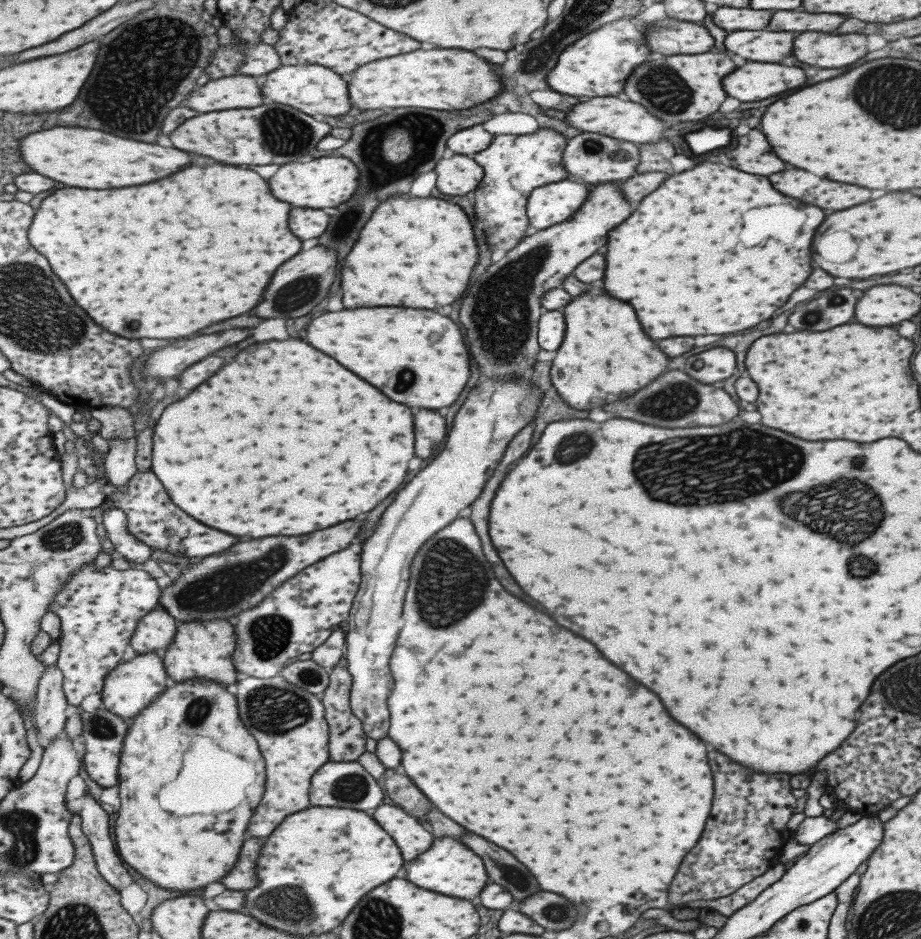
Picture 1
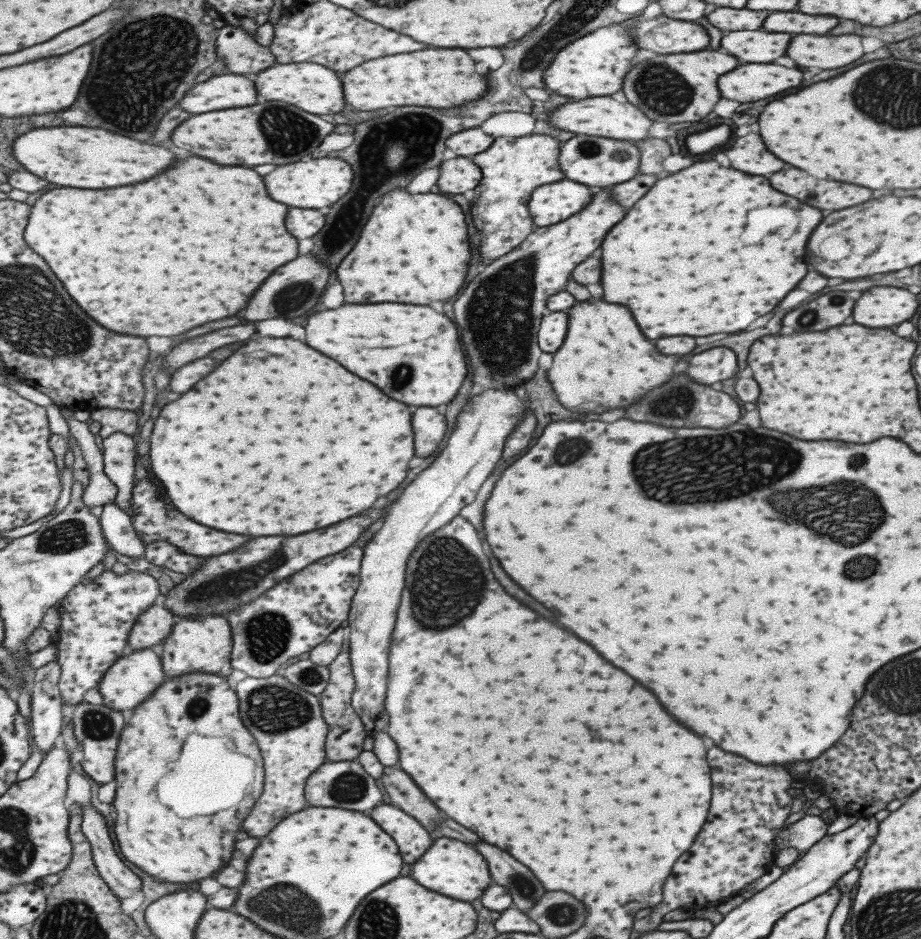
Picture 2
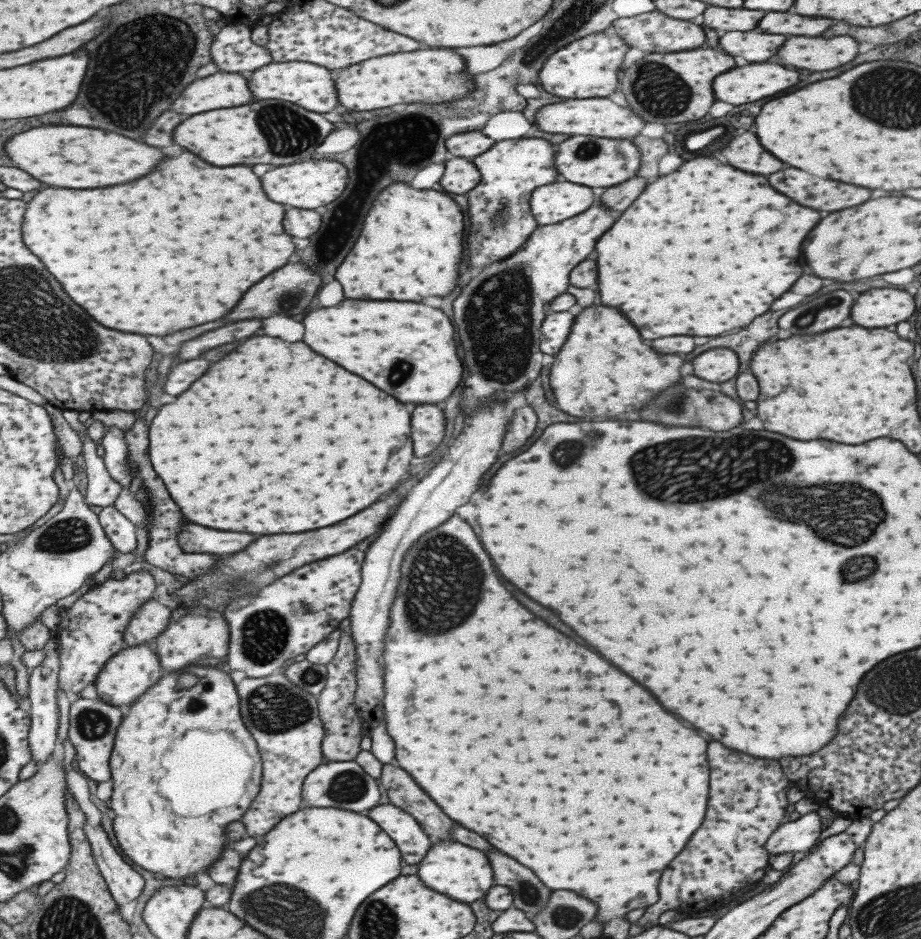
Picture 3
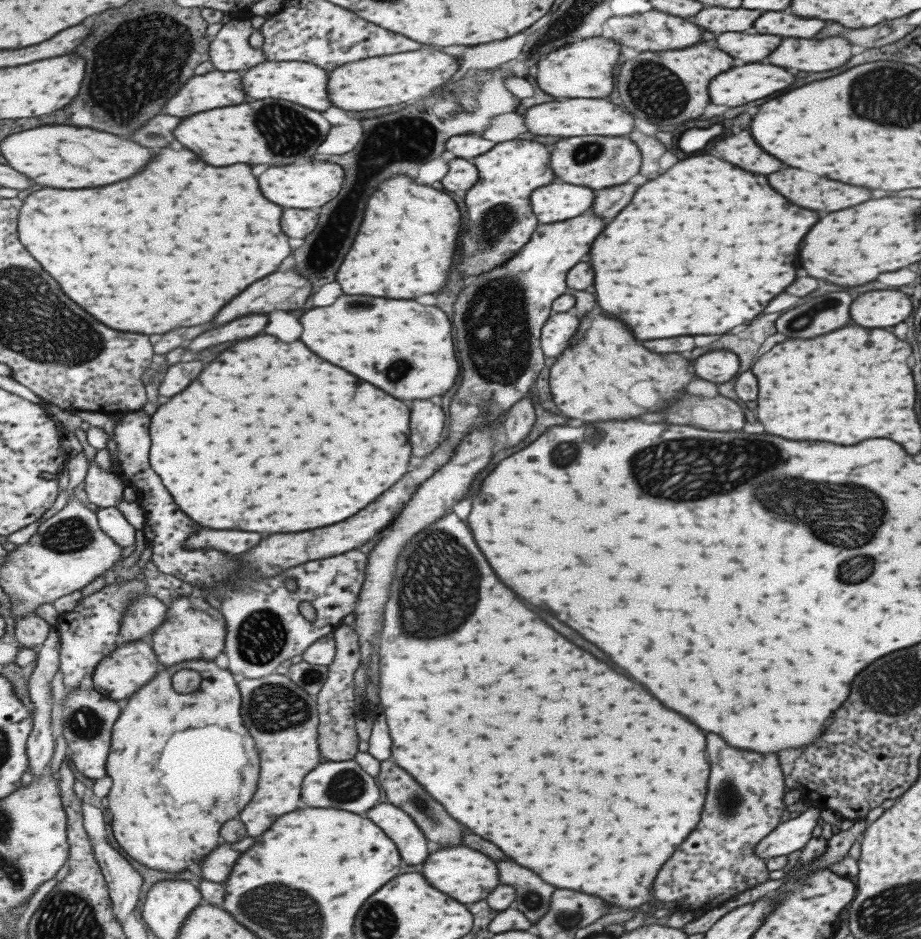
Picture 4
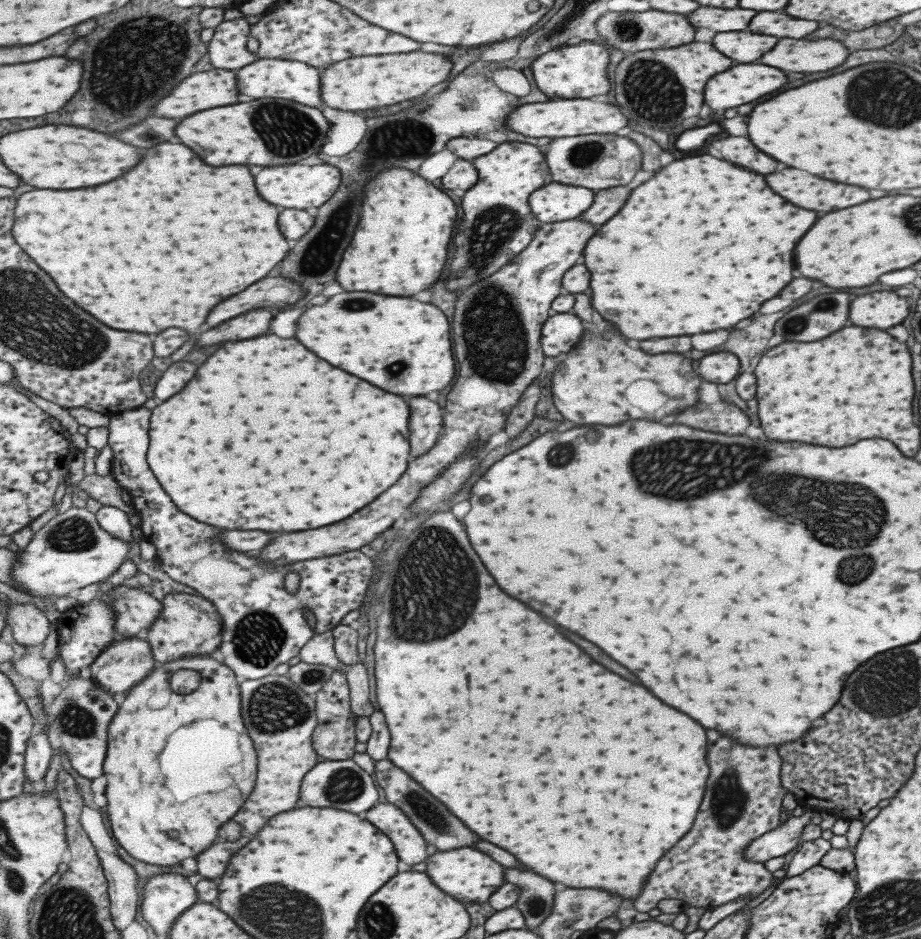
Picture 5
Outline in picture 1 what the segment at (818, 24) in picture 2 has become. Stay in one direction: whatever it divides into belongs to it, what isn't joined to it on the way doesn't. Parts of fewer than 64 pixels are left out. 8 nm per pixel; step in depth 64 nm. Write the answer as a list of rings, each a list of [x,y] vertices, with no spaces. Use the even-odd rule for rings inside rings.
[[[773,12],[767,30],[771,32],[831,32],[835,30],[845,18],[841,14],[807,14],[807,12]]]

